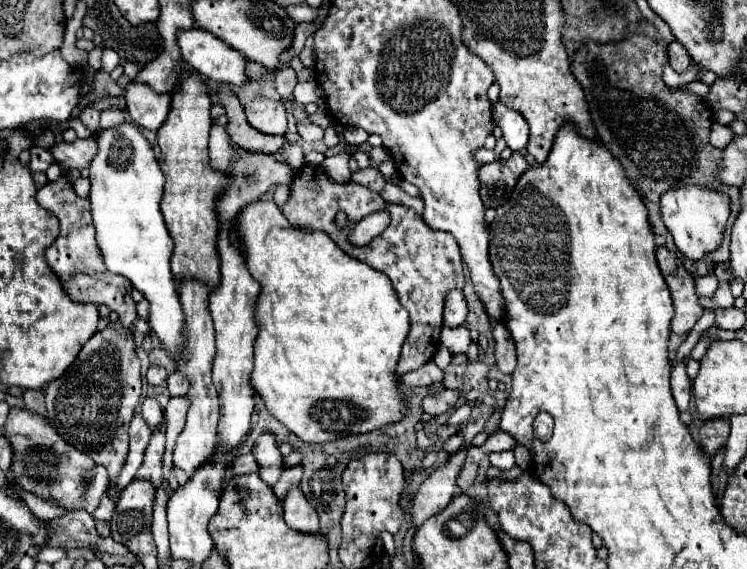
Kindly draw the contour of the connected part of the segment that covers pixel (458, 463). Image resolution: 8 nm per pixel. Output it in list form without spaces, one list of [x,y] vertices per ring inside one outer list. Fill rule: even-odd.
[[[466,448],[452,454],[446,464],[442,464],[434,472],[430,472],[430,476],[422,482],[422,486],[414,494],[414,500],[412,500],[412,506],[410,506],[412,524],[416,528],[426,518],[442,512],[448,506],[448,502],[454,496],[456,478],[460,474],[460,468],[464,466],[464,460],[466,460]]]

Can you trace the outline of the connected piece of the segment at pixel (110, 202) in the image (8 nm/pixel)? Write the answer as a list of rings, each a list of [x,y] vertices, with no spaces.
[[[134,124],[102,130],[96,138],[98,156],[90,164],[90,202],[96,228],[96,242],[102,250],[104,264],[112,274],[120,274],[148,300],[148,326],[162,342],[174,364],[186,360],[186,316],[178,298],[178,286],[170,270],[172,238],[164,226],[160,198],[164,174],[154,158],[150,142]]]

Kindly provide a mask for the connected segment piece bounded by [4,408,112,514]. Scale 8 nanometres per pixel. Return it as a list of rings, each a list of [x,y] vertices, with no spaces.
[[[12,408],[4,424],[4,436],[12,440],[12,472],[24,490],[44,500],[58,500],[70,512],[86,510],[92,514],[98,508],[102,494],[112,484],[106,468],[96,464],[88,454],[76,450],[64,438],[60,438],[58,432],[44,418],[30,410]]]

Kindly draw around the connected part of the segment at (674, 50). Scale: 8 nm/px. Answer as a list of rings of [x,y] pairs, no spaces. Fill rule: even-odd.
[[[672,42],[668,44],[668,58],[670,58],[670,66],[676,72],[684,72],[690,66],[690,54],[686,52],[686,48],[680,42]]]

